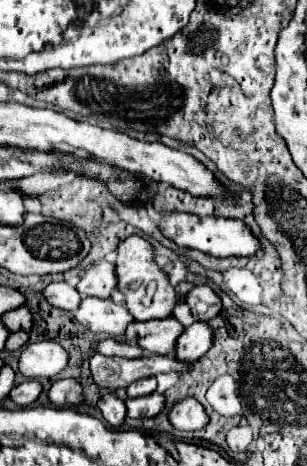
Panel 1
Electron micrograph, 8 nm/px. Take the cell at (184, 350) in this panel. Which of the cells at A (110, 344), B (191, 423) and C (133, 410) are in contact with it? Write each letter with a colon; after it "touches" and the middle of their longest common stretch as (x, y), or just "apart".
A: apart
B: apart
C: apart

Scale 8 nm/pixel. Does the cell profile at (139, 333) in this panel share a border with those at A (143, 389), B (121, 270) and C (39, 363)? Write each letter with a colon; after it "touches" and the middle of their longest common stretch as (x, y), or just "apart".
A: apart
B: touches (151, 319)
C: apart

